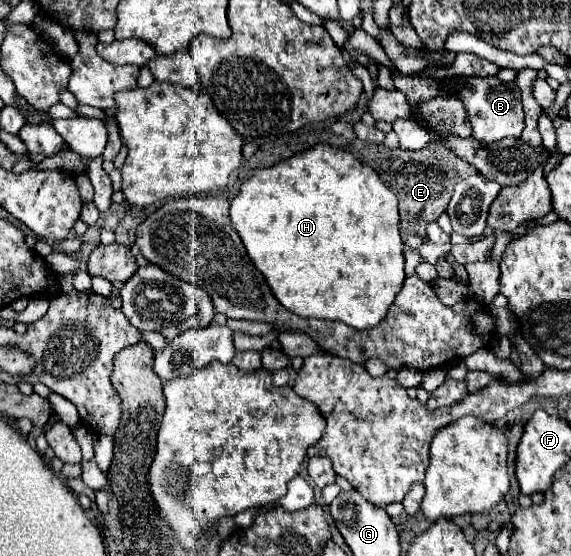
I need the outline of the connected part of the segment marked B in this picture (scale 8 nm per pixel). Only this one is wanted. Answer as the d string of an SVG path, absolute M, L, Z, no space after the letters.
M463 77L467 87L461 91L467 113L473 125L473 137L485 143L499 141L505 137L521 137L525 127L525 115L521 105L521 93L515 83L501 83L497 77Z

